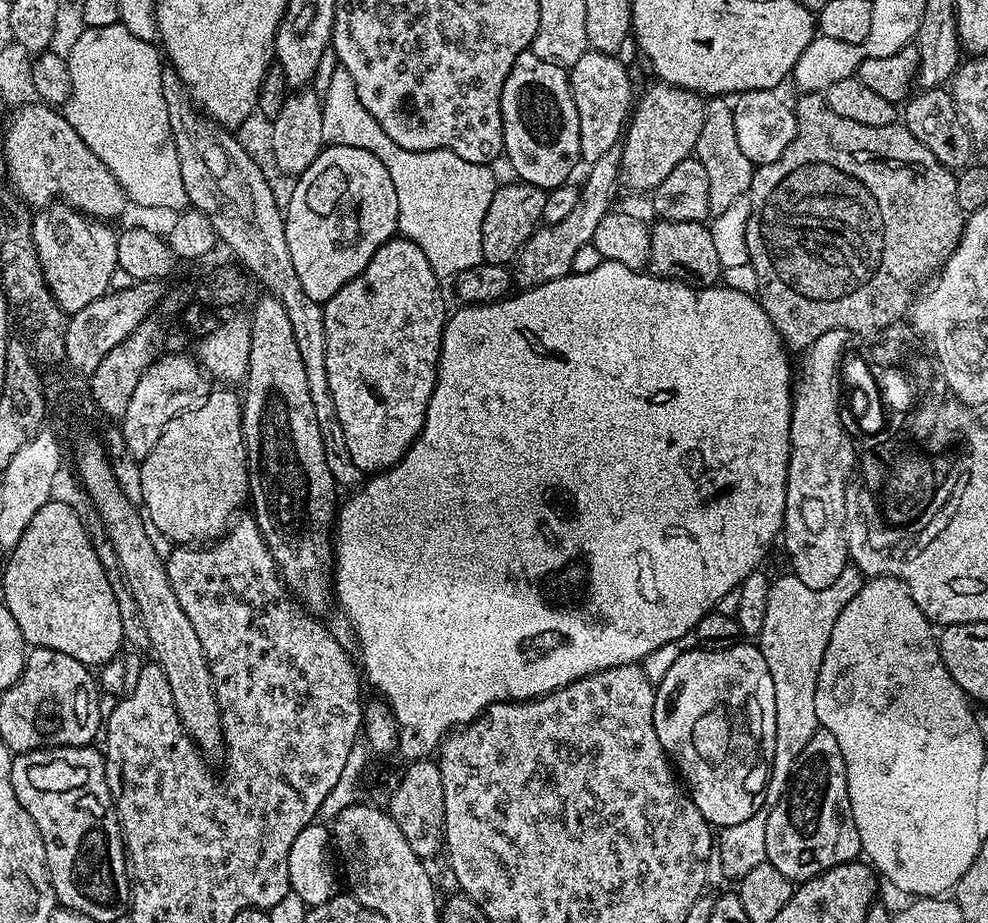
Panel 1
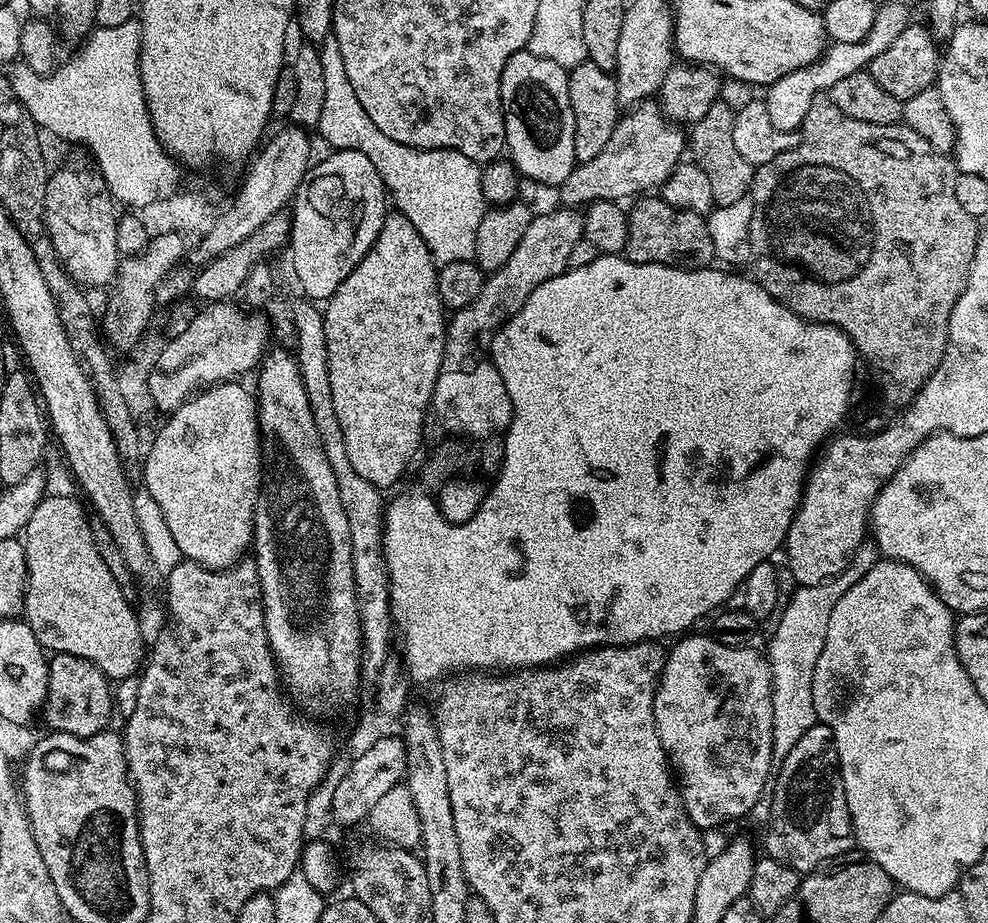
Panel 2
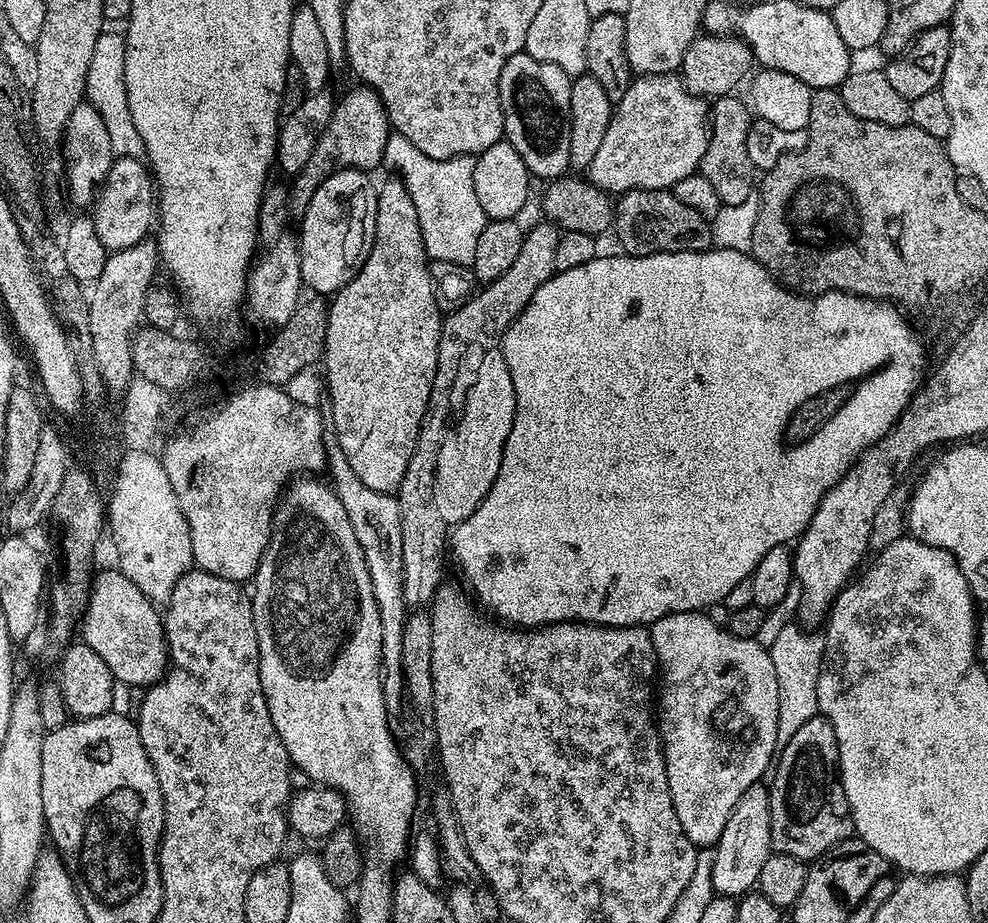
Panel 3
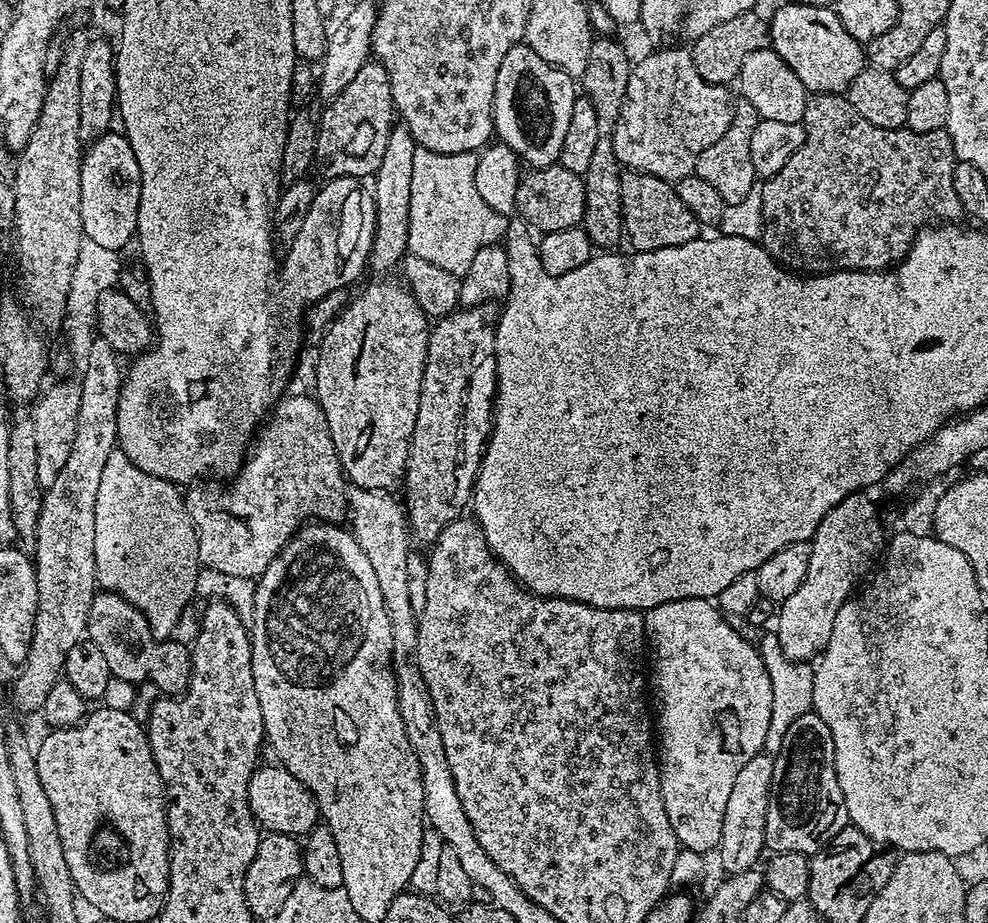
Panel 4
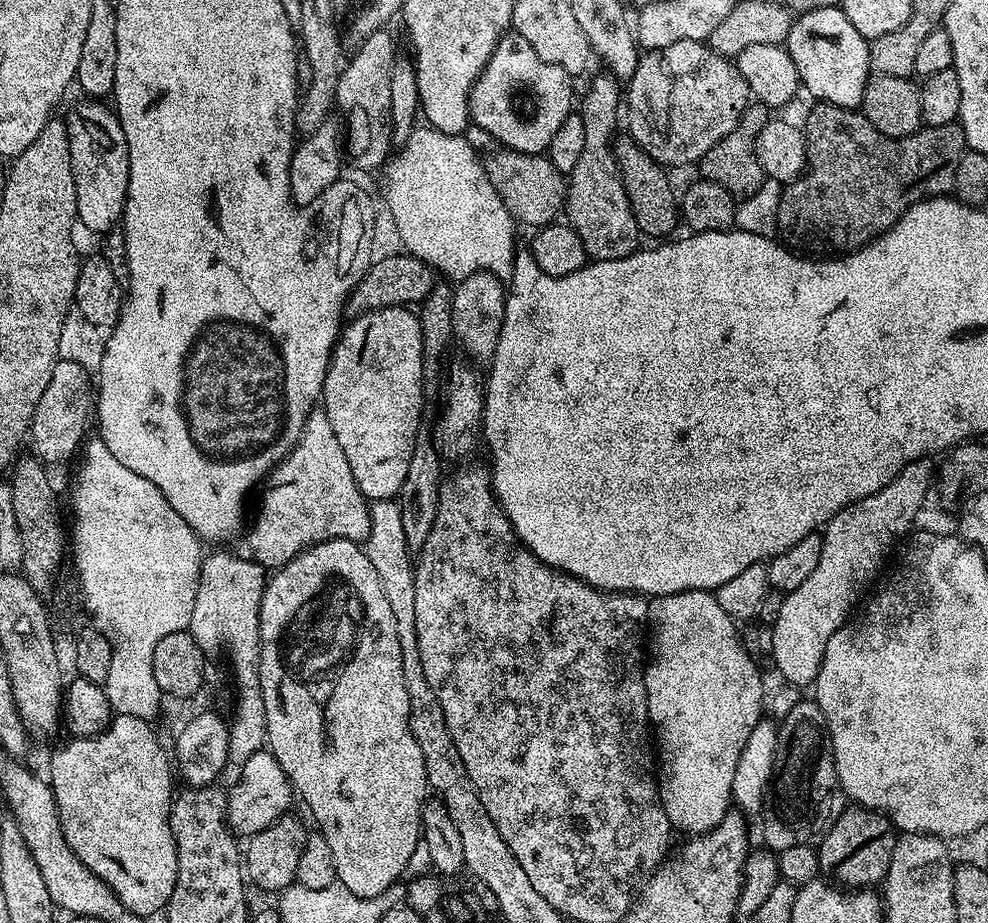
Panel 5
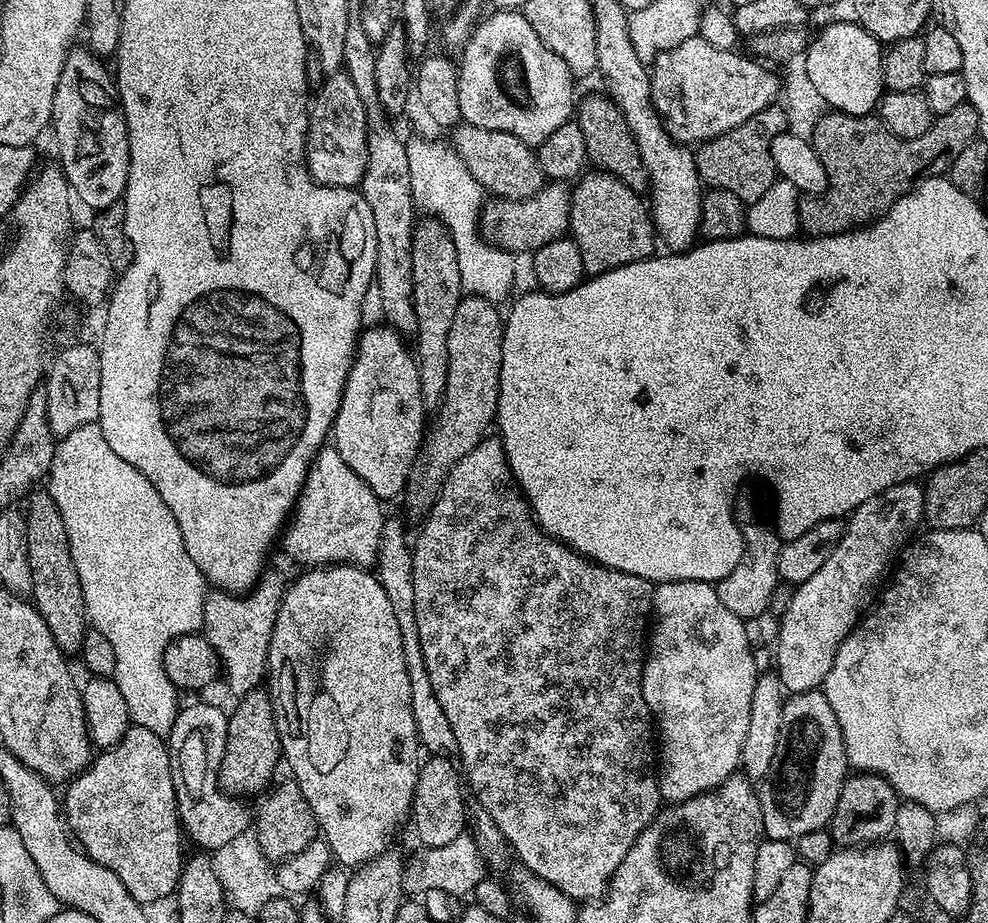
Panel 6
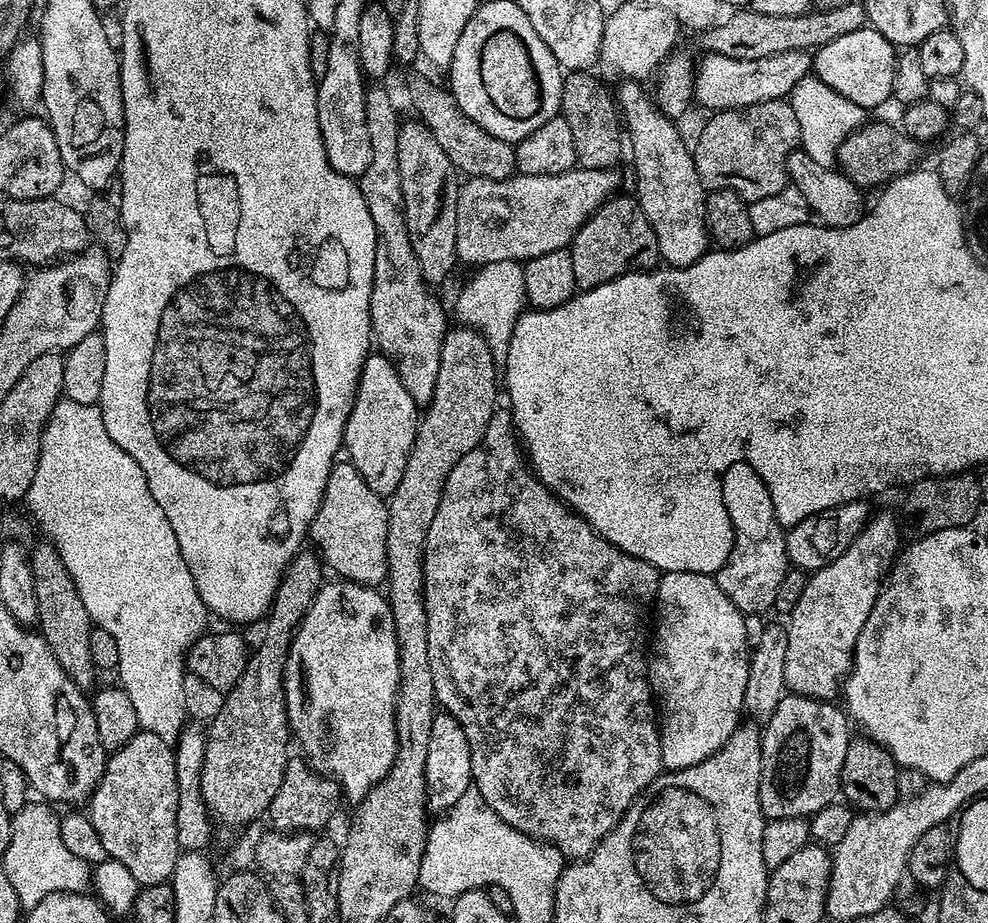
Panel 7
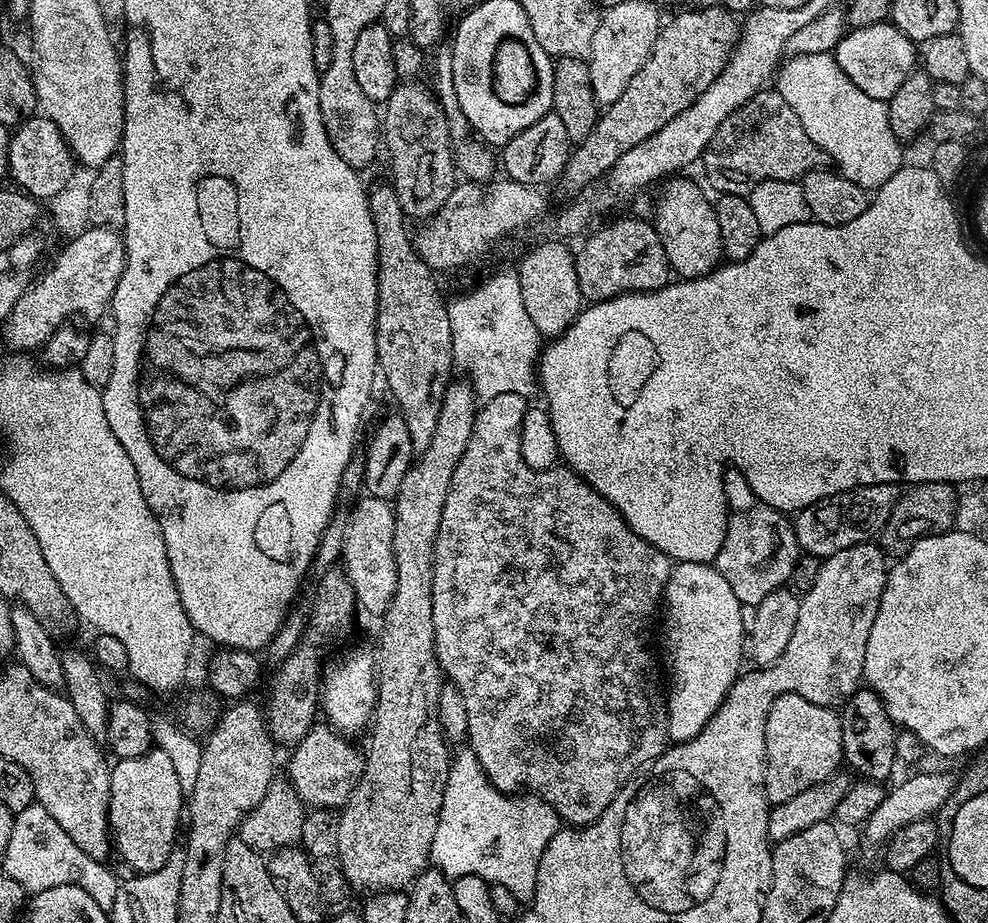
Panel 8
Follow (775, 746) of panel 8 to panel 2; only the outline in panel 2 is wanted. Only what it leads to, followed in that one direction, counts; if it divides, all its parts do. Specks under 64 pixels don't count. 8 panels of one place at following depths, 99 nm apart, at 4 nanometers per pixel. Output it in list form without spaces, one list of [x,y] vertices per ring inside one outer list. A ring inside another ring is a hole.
[[[817,722],[798,738],[794,750],[786,754],[782,770],[776,775],[778,786],[774,790],[774,806],[770,810],[764,832],[764,852],[778,862],[790,866],[795,872],[807,874],[833,861],[845,852],[853,851],[856,834],[852,830],[852,819],[846,802],[846,794],[840,777],[840,757],[836,754],[836,743],[830,726]]]

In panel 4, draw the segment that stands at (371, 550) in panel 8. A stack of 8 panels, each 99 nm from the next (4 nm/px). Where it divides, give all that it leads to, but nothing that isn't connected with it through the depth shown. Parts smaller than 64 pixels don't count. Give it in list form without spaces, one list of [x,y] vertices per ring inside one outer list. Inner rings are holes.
[[[288,394],[277,400],[250,455],[229,484],[232,485],[221,492],[192,492],[186,496],[188,515],[196,527],[199,563],[223,574],[255,581],[306,522],[340,522],[343,516],[345,519],[348,501],[344,468],[334,450],[334,438],[330,438],[330,422],[326,422],[326,414],[315,395]]]

